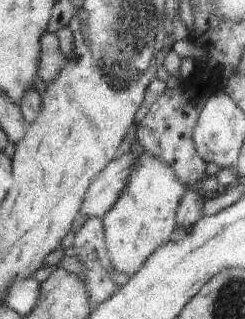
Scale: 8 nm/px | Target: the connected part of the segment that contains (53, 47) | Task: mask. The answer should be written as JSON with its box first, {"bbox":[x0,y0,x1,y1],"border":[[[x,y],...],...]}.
{"bbox":[38,31,66,85],"border":[[[44,31],[40,39],[40,61],[38,61],[38,77],[46,85],[50,85],[60,69],[64,67],[66,58],[60,50],[60,41],[55,33]]]}

